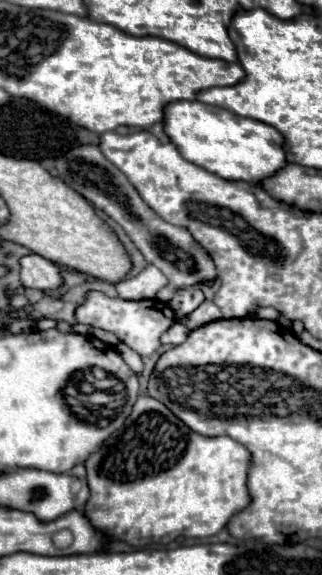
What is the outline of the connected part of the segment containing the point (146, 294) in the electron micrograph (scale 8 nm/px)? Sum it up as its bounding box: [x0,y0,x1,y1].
[116,266,166,300]

